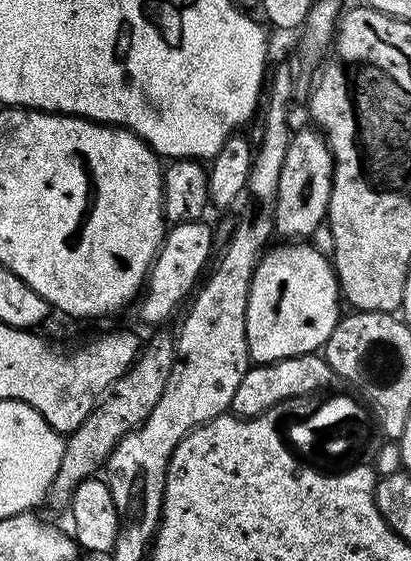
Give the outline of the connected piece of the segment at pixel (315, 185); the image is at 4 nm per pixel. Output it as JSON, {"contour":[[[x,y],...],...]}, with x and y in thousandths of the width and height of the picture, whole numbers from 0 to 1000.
{"contour":[[[747,225],[732,235],[713,234],[701,251],[696,289],[686,289],[686,310],[676,310],[676,353],[672,355],[672,398],[667,414],[674,422],[703,421],[703,430],[720,431],[727,421],[759,421],[769,412],[781,412],[798,383],[798,360],[808,337],[808,269],[798,266],[798,251],[766,226]]]}

